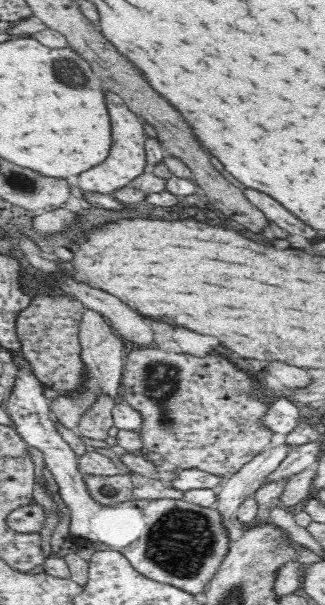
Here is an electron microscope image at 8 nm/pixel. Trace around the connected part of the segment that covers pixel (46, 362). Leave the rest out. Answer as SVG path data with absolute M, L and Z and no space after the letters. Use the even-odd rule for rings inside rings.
M37 296L31 300L29 308L25 308L16 321L16 331L20 344L22 344L22 355L33 368L35 377L45 386L54 389L60 394L77 391L82 384L84 374L83 361L81 361L82 348L78 339L78 330L82 321L85 308L81 302L75 302L69 296Z

